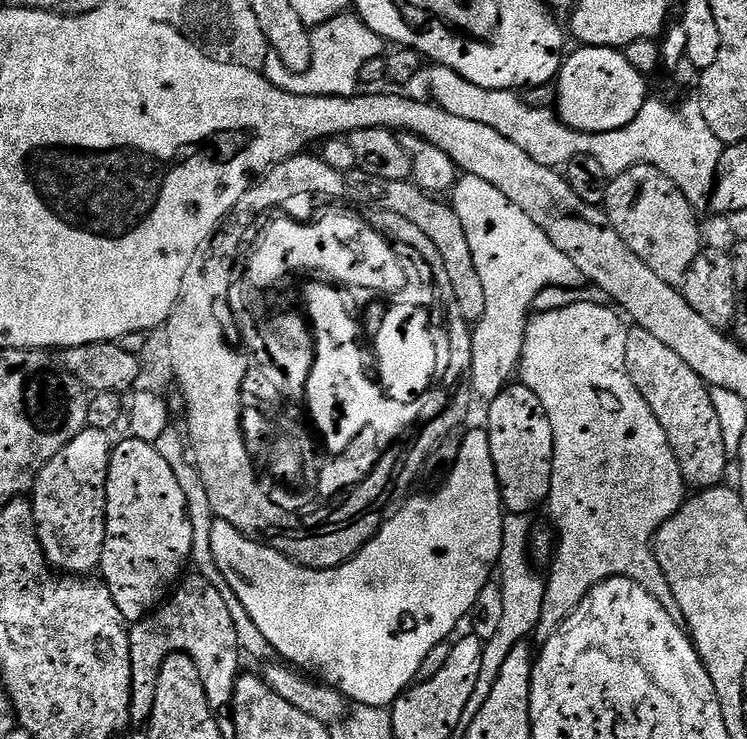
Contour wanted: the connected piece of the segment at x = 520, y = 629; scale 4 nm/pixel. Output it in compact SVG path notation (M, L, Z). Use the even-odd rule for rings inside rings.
M508 514L504 517L502 530L502 550L498 561L498 583L502 596L502 620L494 630L494 638L483 641L480 653L480 671L470 689L470 704L473 709L482 706L492 689L491 683L502 670L502 662L506 662L506 654L512 647L527 641L531 632L538 628L544 601L545 577L532 569L532 560L528 557L528 539L532 536L532 524L528 516Z

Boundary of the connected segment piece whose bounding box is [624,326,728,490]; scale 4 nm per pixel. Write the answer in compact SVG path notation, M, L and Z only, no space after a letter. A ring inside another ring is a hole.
M632 326L627 331L624 369L638 394L646 398L646 406L654 418L658 418L658 426L666 430L666 438L674 450L685 485L692 487L693 484L696 490L717 487L728 468L728 444L724 441L724 424L712 405L713 393L701 376L694 374L670 346L654 338L650 330Z

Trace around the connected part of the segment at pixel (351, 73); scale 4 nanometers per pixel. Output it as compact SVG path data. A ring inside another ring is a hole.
M341 14L324 24L315 25L311 29L310 37L312 52L308 69L304 72L292 72L277 56L269 55L265 60L262 74L274 87L303 96L355 96L362 66L383 57L386 52L383 38L374 34L355 14Z

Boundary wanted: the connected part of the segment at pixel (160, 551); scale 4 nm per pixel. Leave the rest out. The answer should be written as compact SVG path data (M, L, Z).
M124 438L119 442L121 444L117 443L113 447L108 463L104 499L106 534L98 572L102 583L110 590L110 598L114 598L114 606L118 606L124 621L139 622L165 599L169 589L181 579L185 571L184 563L187 565L192 555L192 523L188 517L186 494L182 494L182 486L178 486L174 470L170 470L166 458L158 454L156 445L131 438Z

